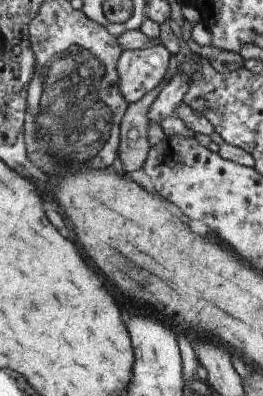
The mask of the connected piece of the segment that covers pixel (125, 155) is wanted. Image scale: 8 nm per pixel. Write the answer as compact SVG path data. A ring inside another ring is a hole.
M172 54L167 73L161 83L148 91L139 101L130 102L122 117L122 140L119 141L119 159L125 171L137 171L144 167L149 155L150 144L147 130L150 124L148 109L160 92L179 71L180 55Z

